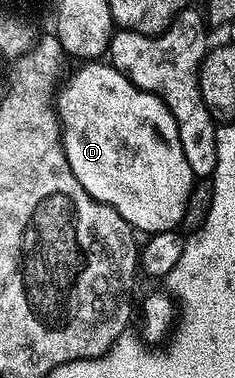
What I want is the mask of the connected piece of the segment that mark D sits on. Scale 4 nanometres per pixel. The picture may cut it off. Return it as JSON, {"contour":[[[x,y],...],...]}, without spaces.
{"contour":[[[89,61],[78,67],[81,68],[60,84],[55,95],[57,121],[61,125],[61,145],[65,150],[67,165],[71,165],[71,173],[75,173],[75,181],[79,181],[79,185],[83,185],[83,189],[87,189],[95,201],[115,208],[119,217],[133,226],[134,232],[145,231],[146,236],[151,236],[178,230],[187,215],[195,176],[191,165],[187,165],[171,109],[167,109],[158,95],[141,91],[129,80],[129,76],[117,71],[108,62]]]}

